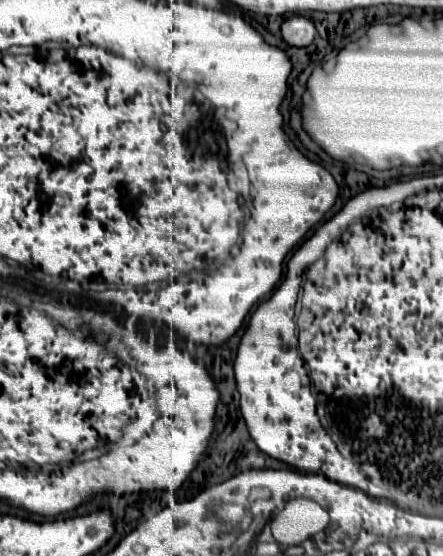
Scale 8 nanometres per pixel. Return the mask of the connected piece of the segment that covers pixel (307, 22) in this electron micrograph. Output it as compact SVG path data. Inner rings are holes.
M290 15L284 23L282 23L282 37L288 45L296 45L296 47L306 47L314 41L316 37L316 25L310 17L306 15Z

